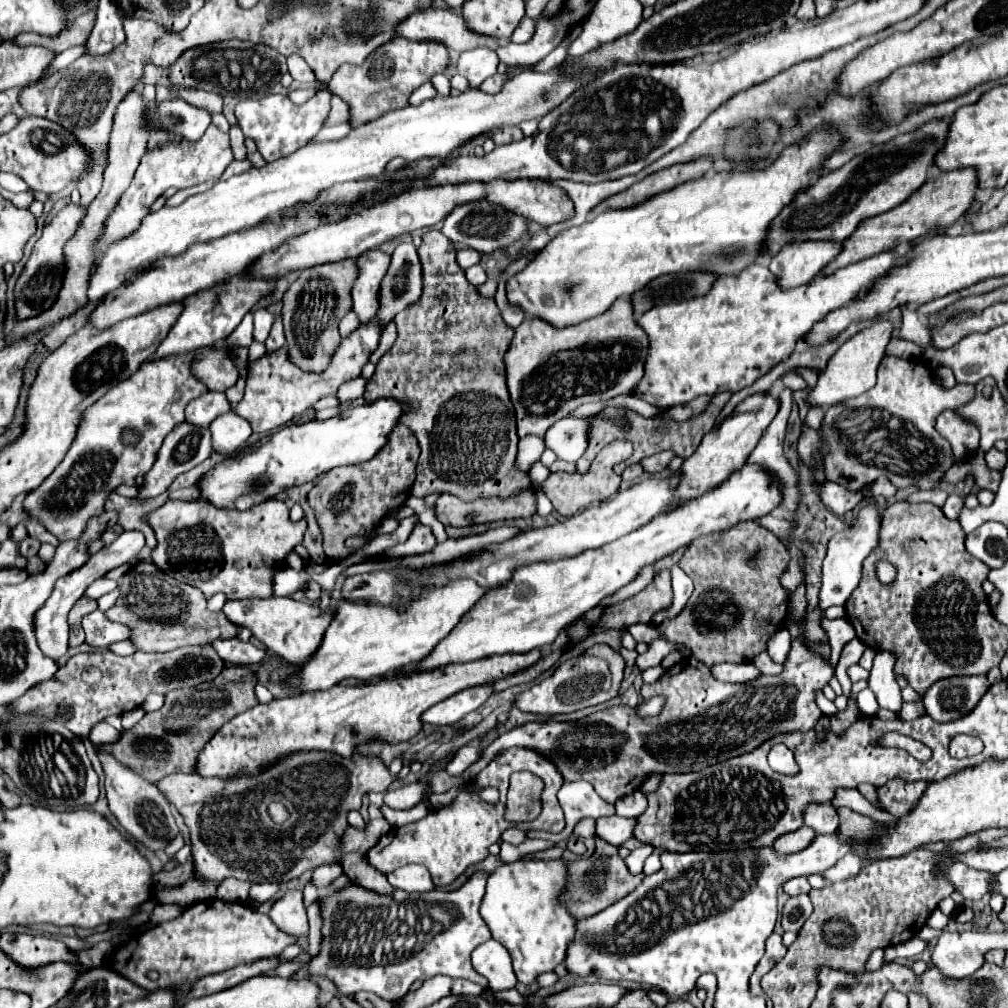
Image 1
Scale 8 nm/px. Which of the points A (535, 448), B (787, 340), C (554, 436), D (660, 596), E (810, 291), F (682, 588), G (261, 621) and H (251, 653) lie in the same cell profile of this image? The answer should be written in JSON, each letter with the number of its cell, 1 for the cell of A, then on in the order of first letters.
{"A":1,"B":2,"C":3,"D":4,"E":2,"F":5,"G":6,"H":7}

